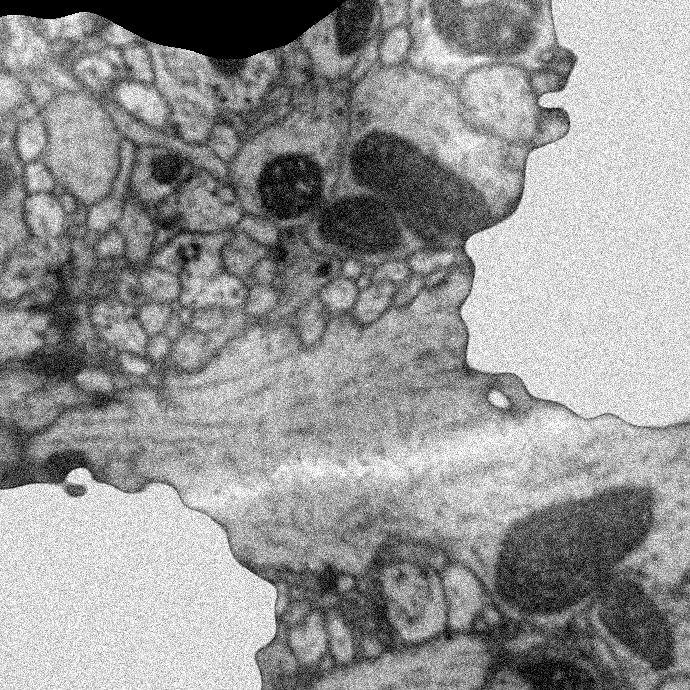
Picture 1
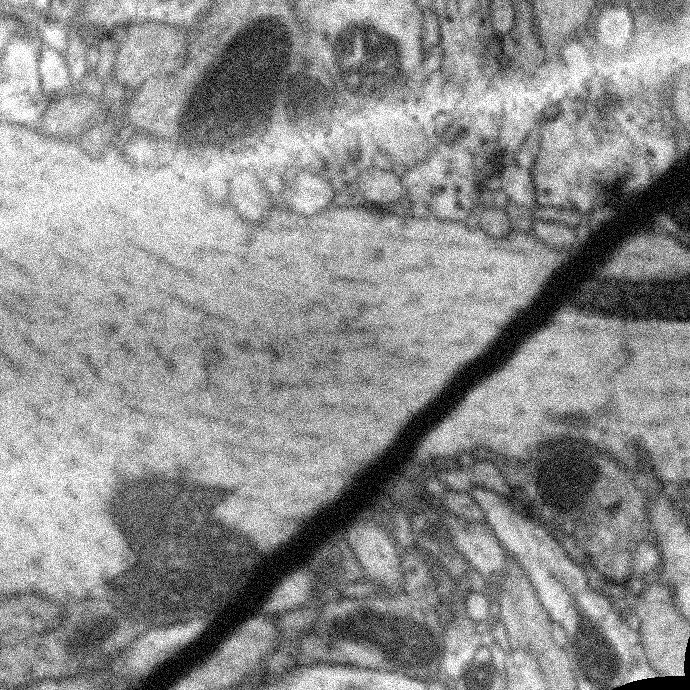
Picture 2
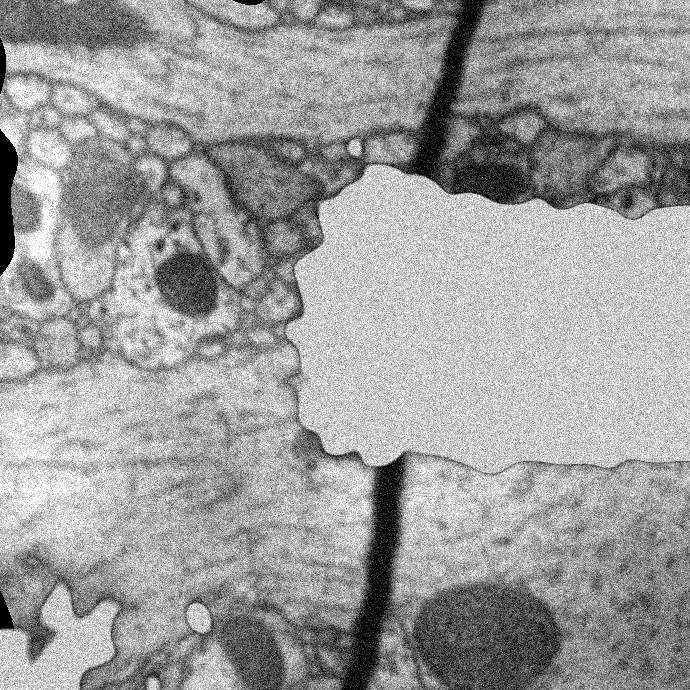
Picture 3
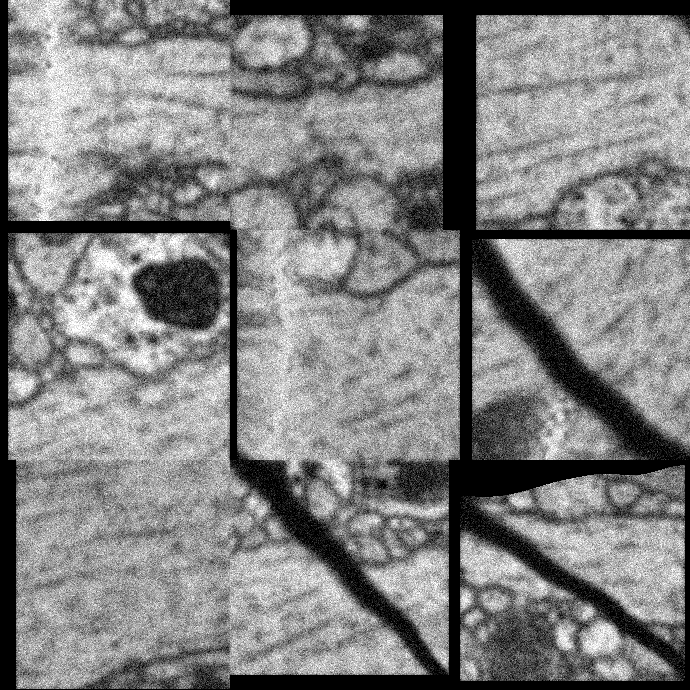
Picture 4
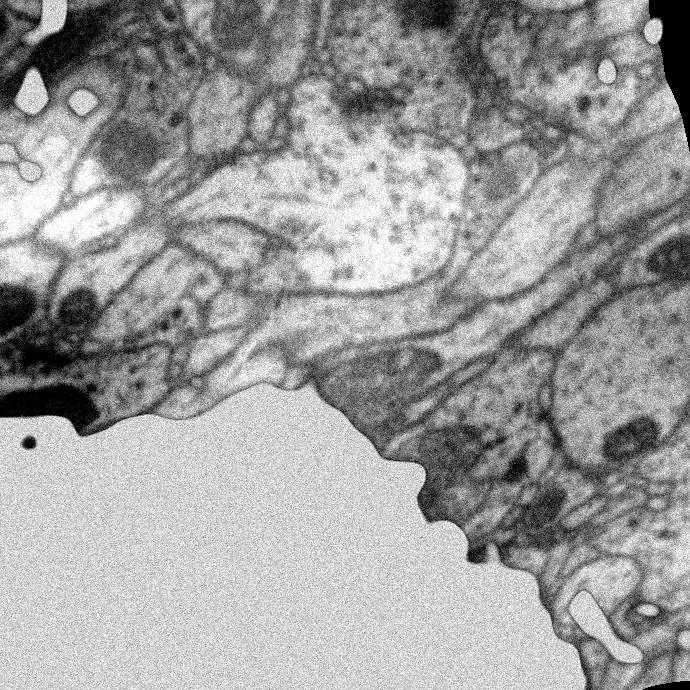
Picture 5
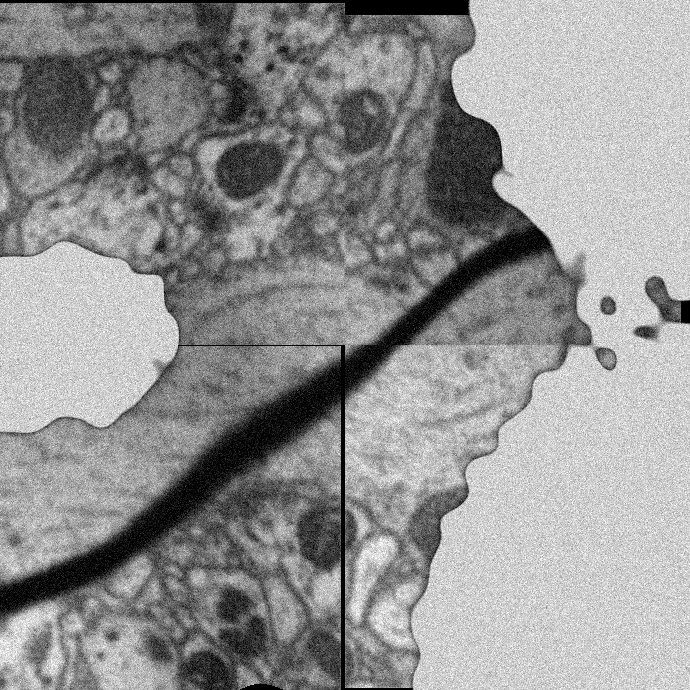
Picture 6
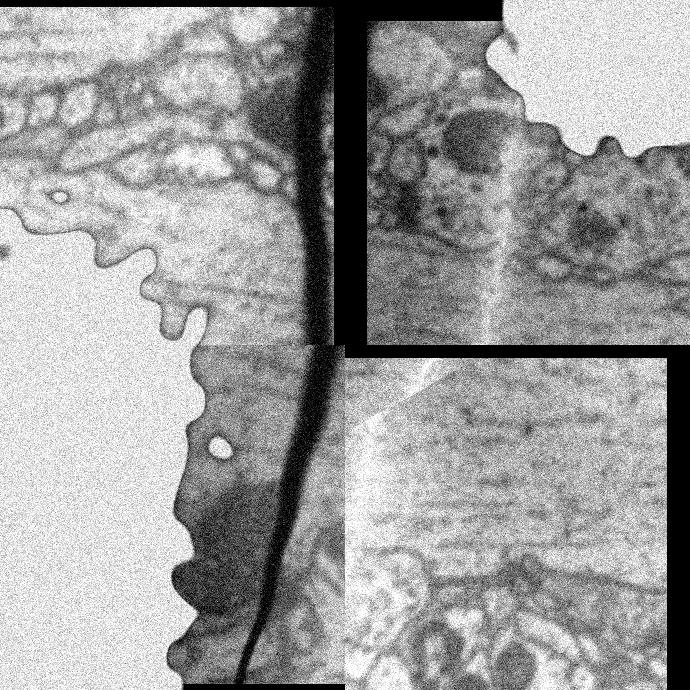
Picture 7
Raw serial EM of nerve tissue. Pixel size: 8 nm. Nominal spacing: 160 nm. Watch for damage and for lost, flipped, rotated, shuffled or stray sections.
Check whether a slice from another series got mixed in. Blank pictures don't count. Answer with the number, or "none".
5

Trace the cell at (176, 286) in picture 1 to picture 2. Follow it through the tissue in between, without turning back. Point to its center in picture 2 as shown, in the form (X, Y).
(515, 125)

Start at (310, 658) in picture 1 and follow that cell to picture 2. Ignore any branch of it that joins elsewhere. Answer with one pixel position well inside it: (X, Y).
(482, 549)

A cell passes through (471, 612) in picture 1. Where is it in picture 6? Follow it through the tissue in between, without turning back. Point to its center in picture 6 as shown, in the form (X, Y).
(370, 566)

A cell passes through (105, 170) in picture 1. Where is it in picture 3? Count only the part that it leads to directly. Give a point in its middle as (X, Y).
(266, 186)

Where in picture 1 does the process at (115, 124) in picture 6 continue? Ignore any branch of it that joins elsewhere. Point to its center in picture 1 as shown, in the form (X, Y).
(44, 215)

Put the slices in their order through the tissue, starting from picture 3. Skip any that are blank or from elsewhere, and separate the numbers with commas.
3, 4, 7, 6, 2, 1

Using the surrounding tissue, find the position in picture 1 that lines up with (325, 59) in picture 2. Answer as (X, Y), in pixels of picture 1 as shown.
(333, 182)

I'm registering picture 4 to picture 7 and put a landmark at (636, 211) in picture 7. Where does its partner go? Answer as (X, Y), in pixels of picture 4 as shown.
(137, 280)

